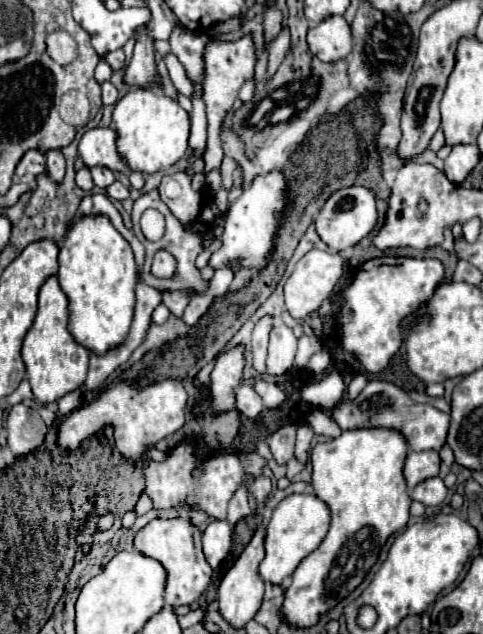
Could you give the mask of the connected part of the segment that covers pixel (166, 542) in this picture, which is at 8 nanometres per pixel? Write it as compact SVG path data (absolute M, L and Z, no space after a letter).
M178 517L178 519L150 521L144 529L138 531L138 535L134 539L134 547L140 553L160 561L166 567L166 571L168 571L168 581L166 581L166 591L164 591L166 605L190 605L190 603L198 601L198 597L210 585L212 569L206 563L204 553L202 553L200 531L186 519Z

